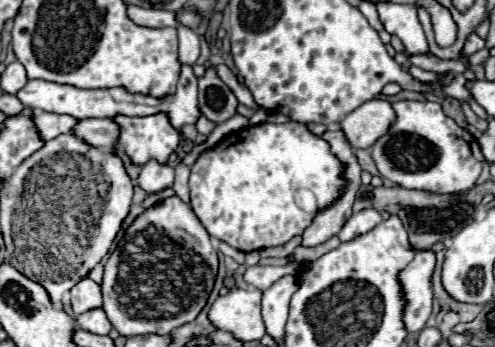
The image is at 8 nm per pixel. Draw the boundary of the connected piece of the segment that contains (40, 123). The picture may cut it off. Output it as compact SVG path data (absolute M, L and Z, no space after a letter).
M35 110L35 116L33 116L33 124L43 142L69 132L75 122L77 120L73 116L65 116L65 114L61 116L61 114L51 114L51 112L41 112L41 110Z

